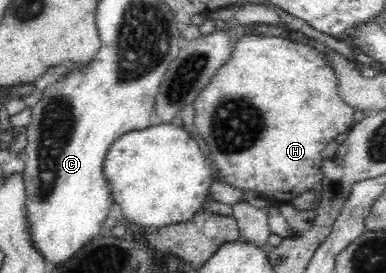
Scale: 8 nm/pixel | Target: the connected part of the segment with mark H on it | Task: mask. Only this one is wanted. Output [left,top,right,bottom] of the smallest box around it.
[192,35,355,204]

